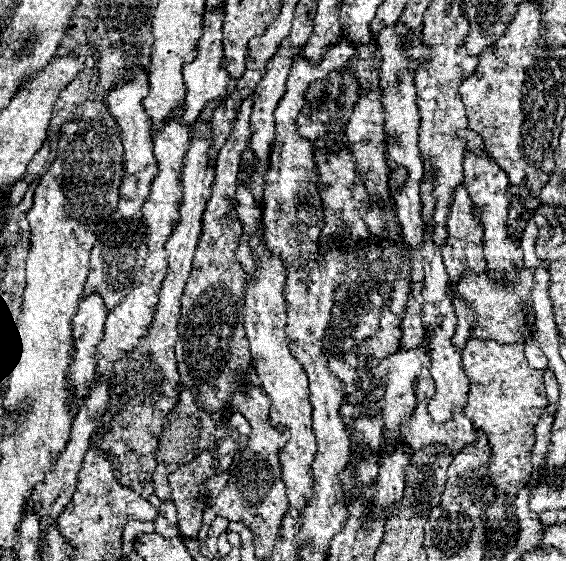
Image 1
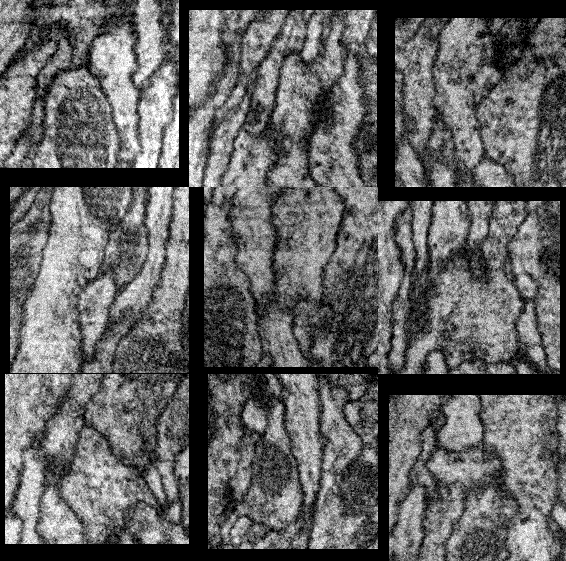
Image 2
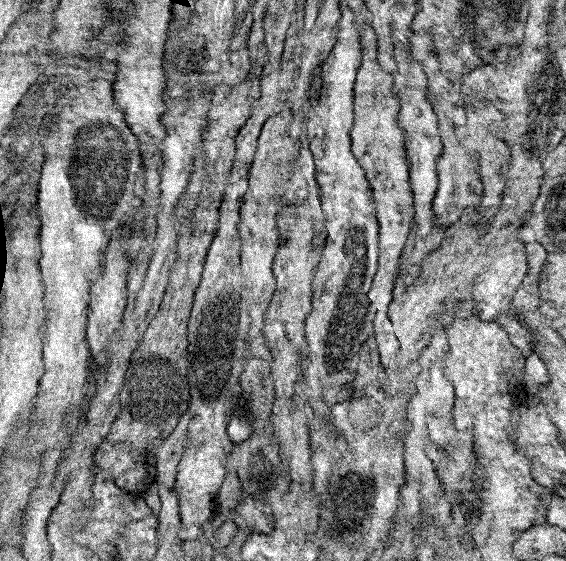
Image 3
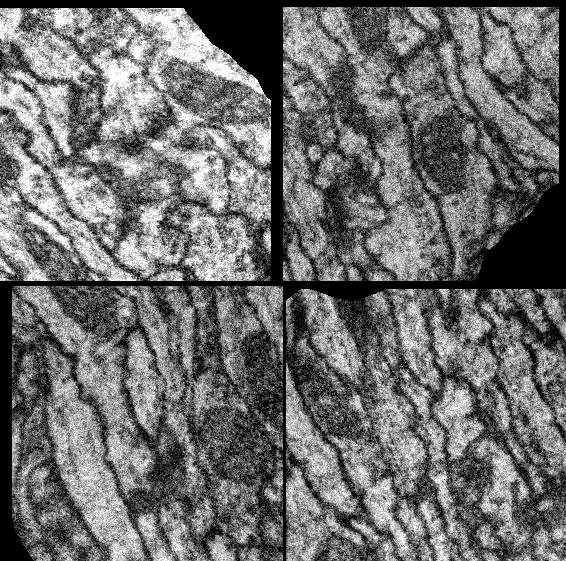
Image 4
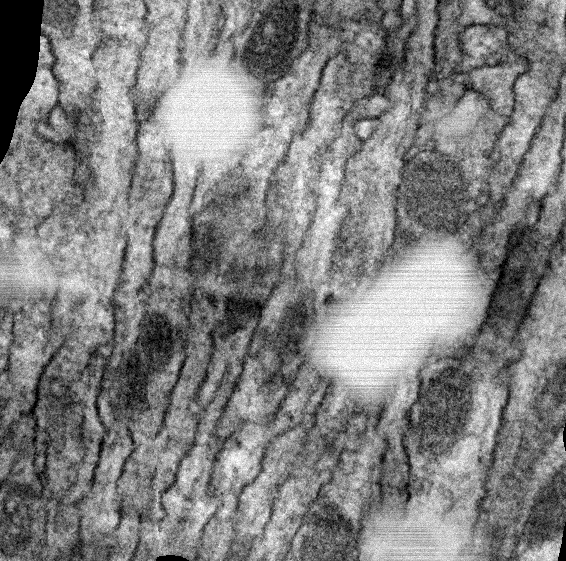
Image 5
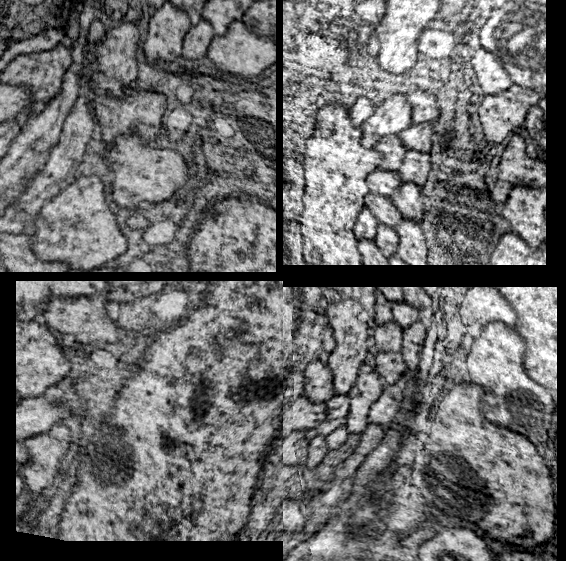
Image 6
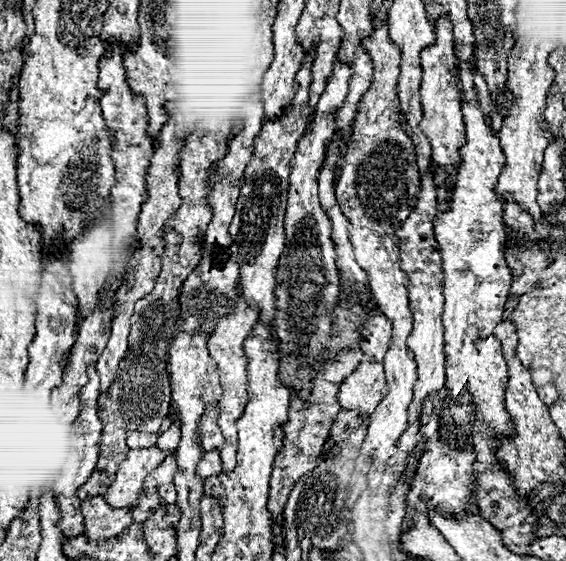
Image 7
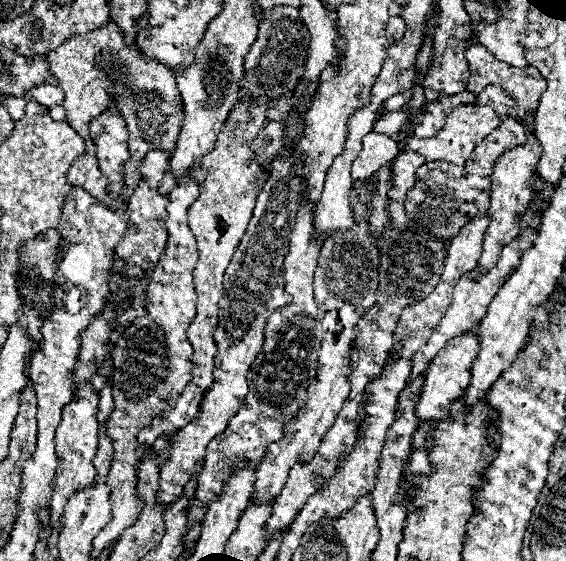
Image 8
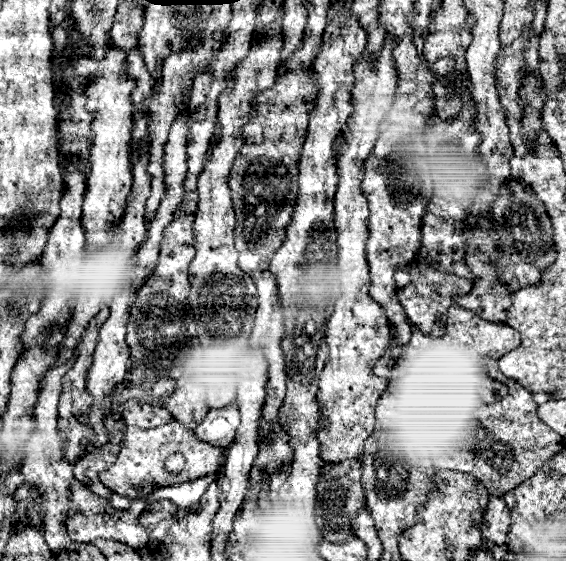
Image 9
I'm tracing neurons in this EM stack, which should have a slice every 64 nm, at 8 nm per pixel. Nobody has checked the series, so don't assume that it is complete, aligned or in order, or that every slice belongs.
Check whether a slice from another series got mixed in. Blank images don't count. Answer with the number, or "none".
6

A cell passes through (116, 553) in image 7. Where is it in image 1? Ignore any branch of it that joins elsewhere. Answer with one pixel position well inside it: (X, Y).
(162, 553)

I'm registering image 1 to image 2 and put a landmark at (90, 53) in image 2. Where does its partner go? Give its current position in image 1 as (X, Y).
(108, 77)

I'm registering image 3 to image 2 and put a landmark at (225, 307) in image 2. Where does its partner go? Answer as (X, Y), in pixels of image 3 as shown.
(222, 314)

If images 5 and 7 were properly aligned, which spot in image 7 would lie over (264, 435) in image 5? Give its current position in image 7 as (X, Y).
(261, 120)

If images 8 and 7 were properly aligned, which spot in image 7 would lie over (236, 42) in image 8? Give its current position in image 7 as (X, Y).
(372, 498)

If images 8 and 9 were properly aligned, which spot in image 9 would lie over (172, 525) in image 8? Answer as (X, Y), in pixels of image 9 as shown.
(339, 18)

